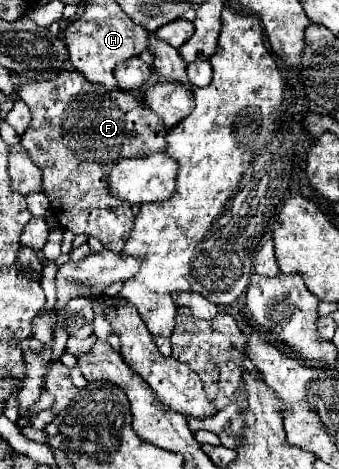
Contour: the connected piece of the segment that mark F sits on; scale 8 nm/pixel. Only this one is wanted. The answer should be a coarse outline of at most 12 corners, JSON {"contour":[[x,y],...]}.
{"contour":[[78,71],[26,83],[20,143],[58,223],[122,251],[130,203],[106,193],[166,127]]}

